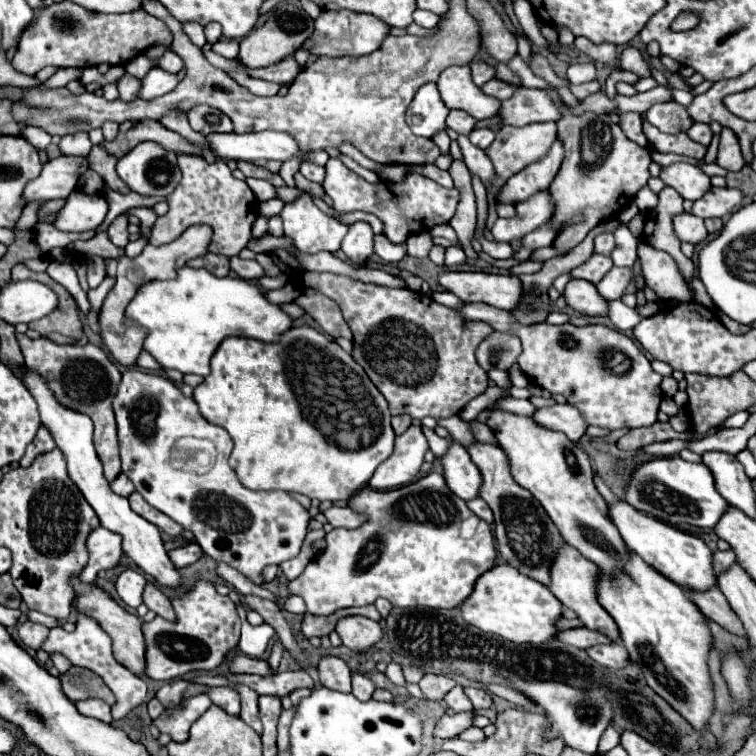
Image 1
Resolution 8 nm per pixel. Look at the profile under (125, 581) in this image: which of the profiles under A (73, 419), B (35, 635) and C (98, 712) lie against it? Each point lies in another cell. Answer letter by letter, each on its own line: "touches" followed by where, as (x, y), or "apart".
A: touches (142, 572)
B: apart
C: apart

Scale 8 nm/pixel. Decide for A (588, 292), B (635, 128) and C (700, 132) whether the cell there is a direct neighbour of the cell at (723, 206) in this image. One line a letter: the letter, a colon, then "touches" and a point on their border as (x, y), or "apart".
A: apart
B: apart
C: apart

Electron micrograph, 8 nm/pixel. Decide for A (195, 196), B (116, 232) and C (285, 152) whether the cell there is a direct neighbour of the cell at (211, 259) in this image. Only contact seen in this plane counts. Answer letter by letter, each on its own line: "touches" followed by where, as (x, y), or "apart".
A: touches (218, 253)
B: apart
C: apart

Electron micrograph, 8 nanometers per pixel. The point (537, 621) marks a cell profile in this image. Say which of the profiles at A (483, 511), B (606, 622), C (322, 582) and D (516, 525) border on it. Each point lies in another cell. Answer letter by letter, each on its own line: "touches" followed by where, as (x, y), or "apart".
A: apart
B: touches (555, 596)
C: touches (474, 584)
D: touches (526, 575)

